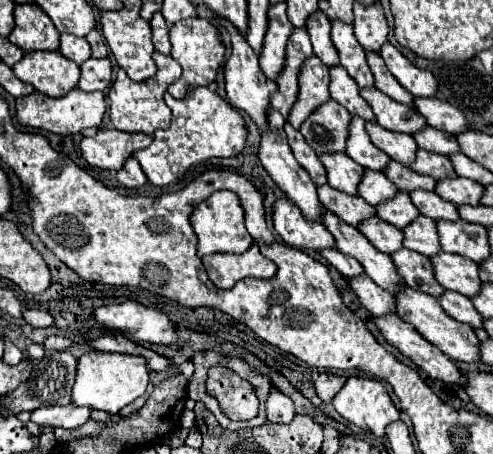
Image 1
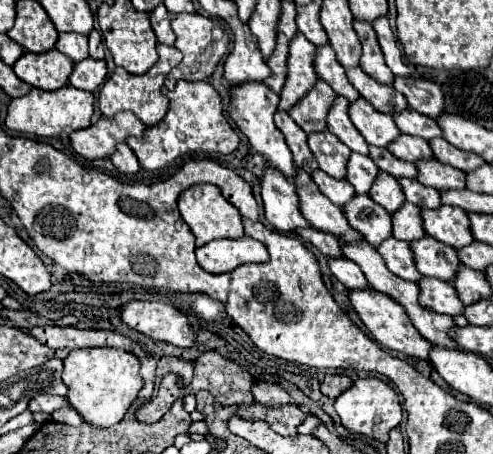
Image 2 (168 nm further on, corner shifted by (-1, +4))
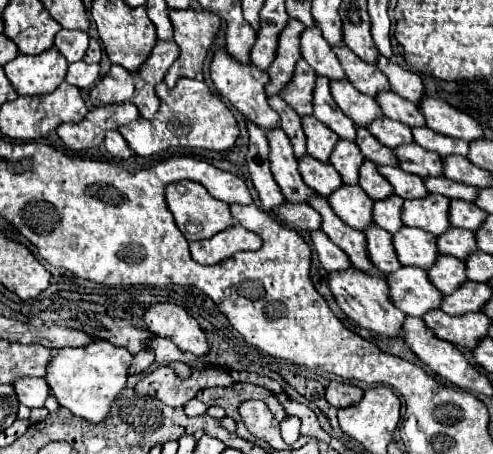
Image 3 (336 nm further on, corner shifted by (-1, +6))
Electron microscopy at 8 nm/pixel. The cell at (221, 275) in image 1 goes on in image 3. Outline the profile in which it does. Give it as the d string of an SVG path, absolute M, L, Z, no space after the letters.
M234 225L210 239L190 243L190 253L192 259L202 265L216 265L224 259L230 259L234 253L254 251L258 247L262 247L262 239L256 233Z

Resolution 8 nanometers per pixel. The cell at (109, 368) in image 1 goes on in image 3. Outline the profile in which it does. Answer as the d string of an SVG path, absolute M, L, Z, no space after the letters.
M98 339L86 347L56 351L50 361L46 381L50 385L52 395L56 395L62 407L70 409L74 415L90 423L102 423L110 415L112 403L118 393L126 387L128 369L132 361L134 357L124 347L116 347L108 341Z

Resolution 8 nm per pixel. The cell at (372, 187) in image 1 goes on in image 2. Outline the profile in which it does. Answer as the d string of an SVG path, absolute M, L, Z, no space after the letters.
M352 153L346 163L346 179L352 183L356 193L368 193L374 179L376 179L378 167L374 167L374 161L368 155Z

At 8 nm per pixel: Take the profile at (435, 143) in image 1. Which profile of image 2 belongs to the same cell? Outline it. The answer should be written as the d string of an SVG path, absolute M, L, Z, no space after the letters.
M404 109L400 113L394 113L394 123L398 125L398 129L402 133L408 133L408 135L416 135L416 137L422 137L426 141L434 139L434 137L440 137L440 127L436 125L434 119L414 111L414 109Z

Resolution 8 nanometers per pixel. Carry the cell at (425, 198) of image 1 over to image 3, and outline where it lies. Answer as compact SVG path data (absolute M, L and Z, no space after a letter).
M378 167L378 171L390 181L390 185L394 187L394 193L402 199L418 199L428 195L428 189L418 175L406 173L400 167Z

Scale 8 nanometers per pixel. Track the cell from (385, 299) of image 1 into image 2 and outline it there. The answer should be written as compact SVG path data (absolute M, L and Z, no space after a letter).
M328 257L328 267L332 271L332 275L346 287L346 289L354 289L354 287L366 287L366 277L362 275L360 267L356 263L350 263L350 259L346 257Z

